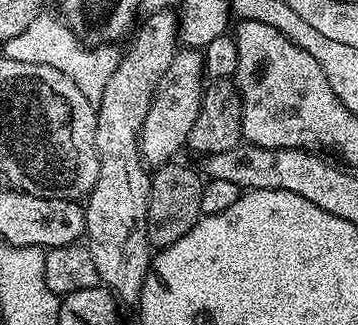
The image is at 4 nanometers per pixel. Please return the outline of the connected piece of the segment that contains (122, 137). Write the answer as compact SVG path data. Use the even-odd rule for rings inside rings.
M150 17L142 29L140 27L137 30L130 52L127 55L125 52L119 58L116 73L108 77L108 85L104 85L104 97L96 104L100 177L84 203L84 239L89 246L92 262L96 265L96 273L122 305L134 305L141 300L146 277L152 266L152 246L147 239L152 175L147 164L142 161L138 140L142 137L142 126L148 117L154 87L180 47L175 24L166 19L157 23L154 19L157 18Z

